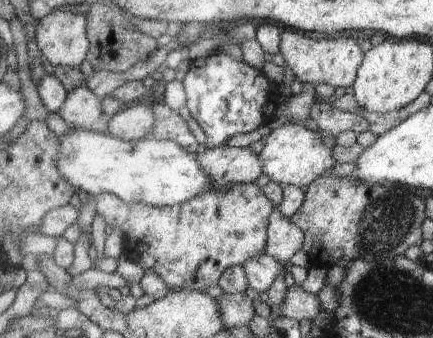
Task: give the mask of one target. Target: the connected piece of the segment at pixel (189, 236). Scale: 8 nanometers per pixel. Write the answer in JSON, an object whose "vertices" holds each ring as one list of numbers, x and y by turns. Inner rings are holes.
{"vertices":[[212,182,204,193,189,198,187,202,173,206,148,206,139,203,127,203,113,194,101,194,97,197,97,214,103,216,107,225,113,230,119,229,123,236,123,256,143,269,155,272,170,292,183,290,201,291,207,286,218,284,221,274,226,268,249,261,252,256,262,255,267,242,267,223,274,209,272,201,267,197,263,188,256,183,235,183,223,190]]}

